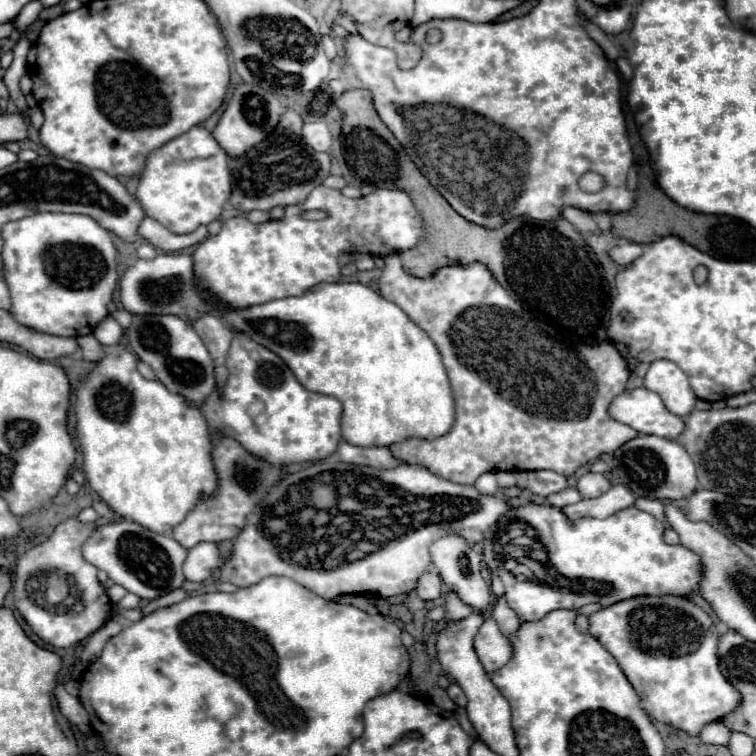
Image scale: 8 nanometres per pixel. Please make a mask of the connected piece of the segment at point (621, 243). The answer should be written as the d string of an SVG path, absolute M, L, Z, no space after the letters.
M619 239L617 241L617 247L611 251L611 257L617 265L621 267L629 267L637 257L641 257L643 253L643 245L637 245L637 243L629 243L625 239Z

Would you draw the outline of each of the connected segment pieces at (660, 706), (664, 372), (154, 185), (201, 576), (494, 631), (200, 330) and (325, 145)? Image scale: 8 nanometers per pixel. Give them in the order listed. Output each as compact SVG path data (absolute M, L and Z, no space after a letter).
M665 595L665 597L631 597L629 601L619 601L601 611L589 615L589 633L615 657L627 681L633 685L641 699L641 707L647 715L659 723L673 725L691 737L699 737L707 723L721 721L739 703L741 693L725 681L719 661L717 661L717 641L719 631L713 625L707 611L689 601L687 597Z
M653 361L643 383L649 391L661 395L665 407L679 417L685 417L697 403L697 395L693 393L687 375L673 361Z
M195 125L181 137L153 149L145 161L145 169L141 171L137 185L137 199L145 213L173 233L191 233L199 225L209 225L211 221L219 219L229 193L231 169L227 153L201 125Z
M201 543L189 549L183 563L183 573L187 581L205 581L223 563L223 555L217 543Z
M487 617L475 637L475 651L487 673L501 669L513 655L509 639L499 631L495 619Z
M203 315L199 317L195 323L193 323L197 335L205 341L213 361L215 361L215 387L217 389L223 389L225 381L227 381L227 369L225 369L225 355L229 351L229 345L231 345L231 339L233 339L233 333L217 319L217 317L211 317L211 315Z
M305 123L303 127L303 137L305 141L313 147L313 149L323 149L323 151L329 151L331 147L331 133L329 133L329 127L325 123Z

